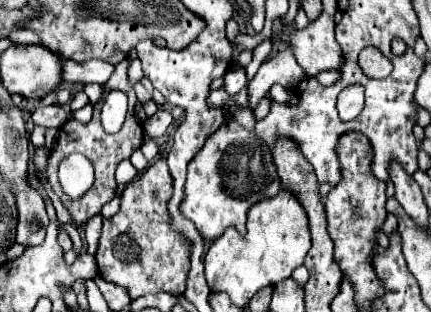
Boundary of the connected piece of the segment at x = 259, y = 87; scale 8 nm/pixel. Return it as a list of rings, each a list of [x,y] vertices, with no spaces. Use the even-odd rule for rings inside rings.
[[[286,47],[276,57],[262,63],[262,67],[254,75],[254,79],[248,83],[248,105],[250,105],[250,109],[256,109],[256,105],[266,97],[268,89],[274,83],[280,83],[286,89],[290,89],[290,87],[296,87],[296,83],[300,83],[304,77],[306,77],[306,73],[296,63],[292,47]]]

